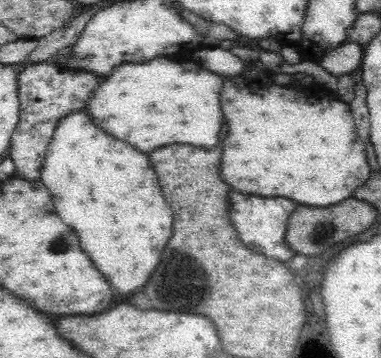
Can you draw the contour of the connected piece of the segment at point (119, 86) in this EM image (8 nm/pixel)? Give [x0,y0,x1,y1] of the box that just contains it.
[85,57,223,153]

